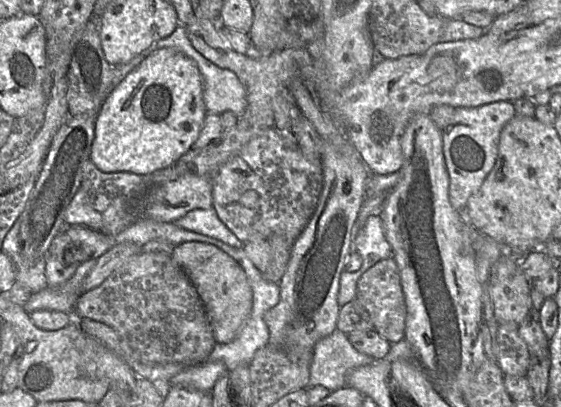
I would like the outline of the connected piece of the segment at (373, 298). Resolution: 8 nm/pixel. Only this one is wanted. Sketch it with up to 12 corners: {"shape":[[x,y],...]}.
{"shape":[[393,257],[360,277],[355,298],[373,330],[405,337],[406,302]]}

